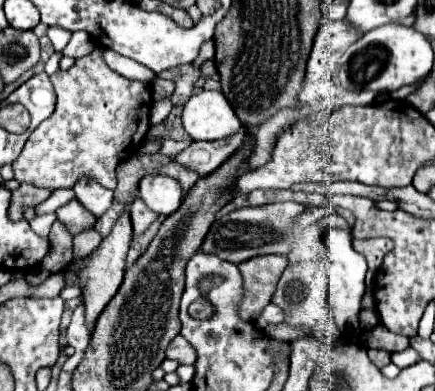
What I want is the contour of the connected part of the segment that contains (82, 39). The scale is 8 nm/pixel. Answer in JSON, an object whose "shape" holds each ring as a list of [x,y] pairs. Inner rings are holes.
{"shape":[[[78,30],[78,32],[72,34],[72,38],[66,44],[66,48],[62,50],[62,54],[70,56],[70,58],[80,58],[80,56],[90,54],[94,48],[96,48],[96,44],[94,44],[92,36],[86,34],[86,32],[82,32],[82,30]]]}

